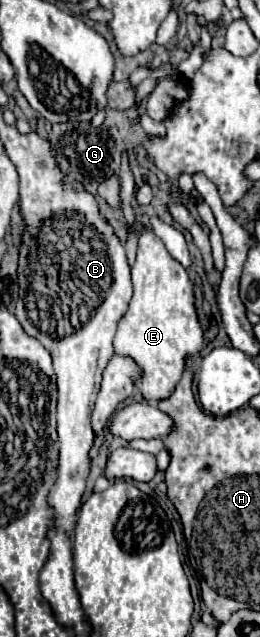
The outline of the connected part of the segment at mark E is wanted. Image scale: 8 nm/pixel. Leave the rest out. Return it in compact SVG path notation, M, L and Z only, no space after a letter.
M143 229L139 233L137 261L131 269L131 279L133 297L127 313L119 321L115 353L129 355L137 361L143 369L143 377L137 381L141 395L145 399L159 401L169 397L173 387L179 383L185 369L185 357L197 355L203 347L203 331L197 321L193 283L185 267L169 255L153 229Z

